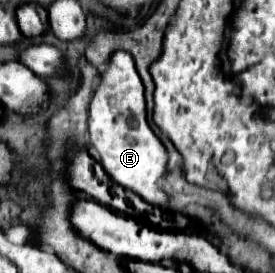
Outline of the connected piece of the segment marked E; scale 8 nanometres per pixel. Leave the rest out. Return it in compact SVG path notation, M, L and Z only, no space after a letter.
M116 51L108 61L108 69L100 75L88 109L88 131L90 149L96 151L96 157L114 183L134 191L146 203L168 207L168 197L158 187L158 179L166 173L166 149L146 121L144 85L128 51Z

